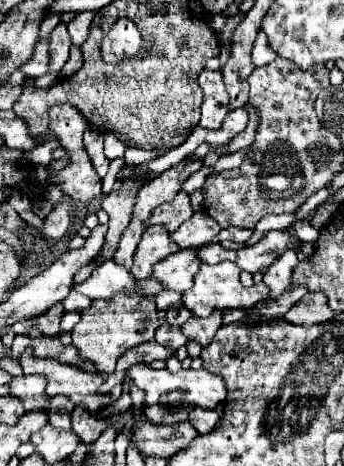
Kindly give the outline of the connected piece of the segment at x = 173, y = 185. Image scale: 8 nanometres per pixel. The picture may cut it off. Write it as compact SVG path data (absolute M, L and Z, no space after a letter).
M196 161L194 165L186 165L186 167L176 165L168 171L164 171L162 175L154 177L154 181L148 181L146 185L140 187L138 197L136 197L136 205L134 205L134 213L132 213L132 221L122 235L118 251L114 253L114 261L118 265L124 265L126 269L130 269L136 243L140 241L142 233L146 231L146 221L150 219L150 213L158 205L166 203L168 199L172 201L176 197L176 193L180 191L182 183L190 177L190 173L198 171L200 167L202 167L200 161Z

